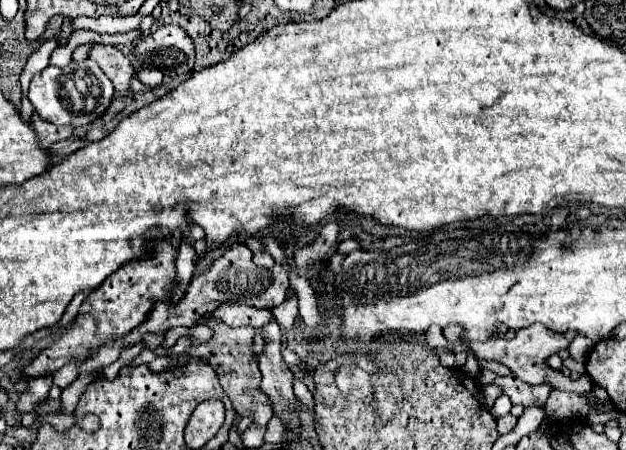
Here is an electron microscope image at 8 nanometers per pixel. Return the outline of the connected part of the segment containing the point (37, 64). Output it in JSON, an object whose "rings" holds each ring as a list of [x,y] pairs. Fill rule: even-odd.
{"rings":[[[59,34],[51,36],[51,38],[29,58],[29,62],[25,64],[25,68],[23,68],[23,72],[21,72],[21,92],[23,92],[23,96],[27,94],[27,88],[29,88],[29,82],[31,82],[33,74],[41,72],[41,70],[49,64],[49,56],[51,56],[51,52],[53,52],[57,46],[59,46]]]}

